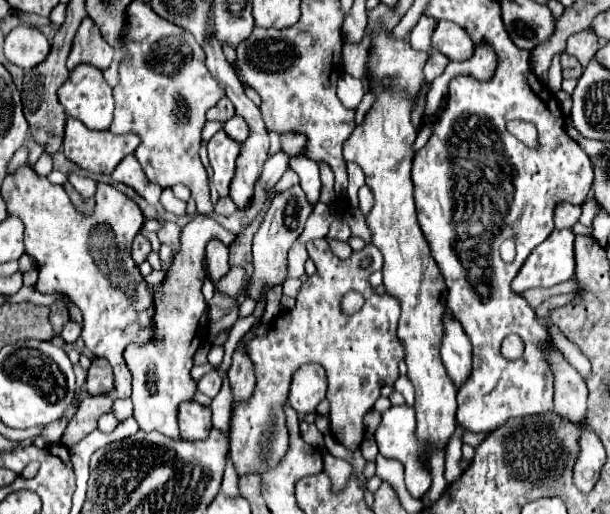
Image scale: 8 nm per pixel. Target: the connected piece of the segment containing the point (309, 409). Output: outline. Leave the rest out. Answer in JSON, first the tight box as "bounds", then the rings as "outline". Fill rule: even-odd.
{"bounds":[288,363,328,415],"outline":[[[316,363],[304,365],[302,369],[298,369],[298,373],[294,373],[288,405],[296,409],[300,415],[314,413],[318,403],[326,399],[326,389],[328,389],[328,377],[322,365]]]}

